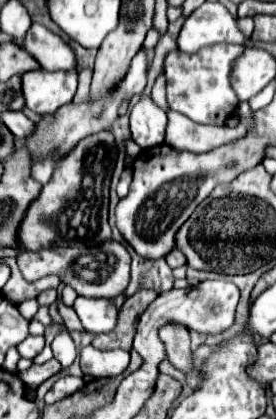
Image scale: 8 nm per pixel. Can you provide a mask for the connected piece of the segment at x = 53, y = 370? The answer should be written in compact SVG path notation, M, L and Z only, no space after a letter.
M51 359L43 365L33 365L31 369L19 373L19 377L23 379L25 385L41 385L43 381L47 381L49 377L57 375L59 373L59 361L57 359Z

